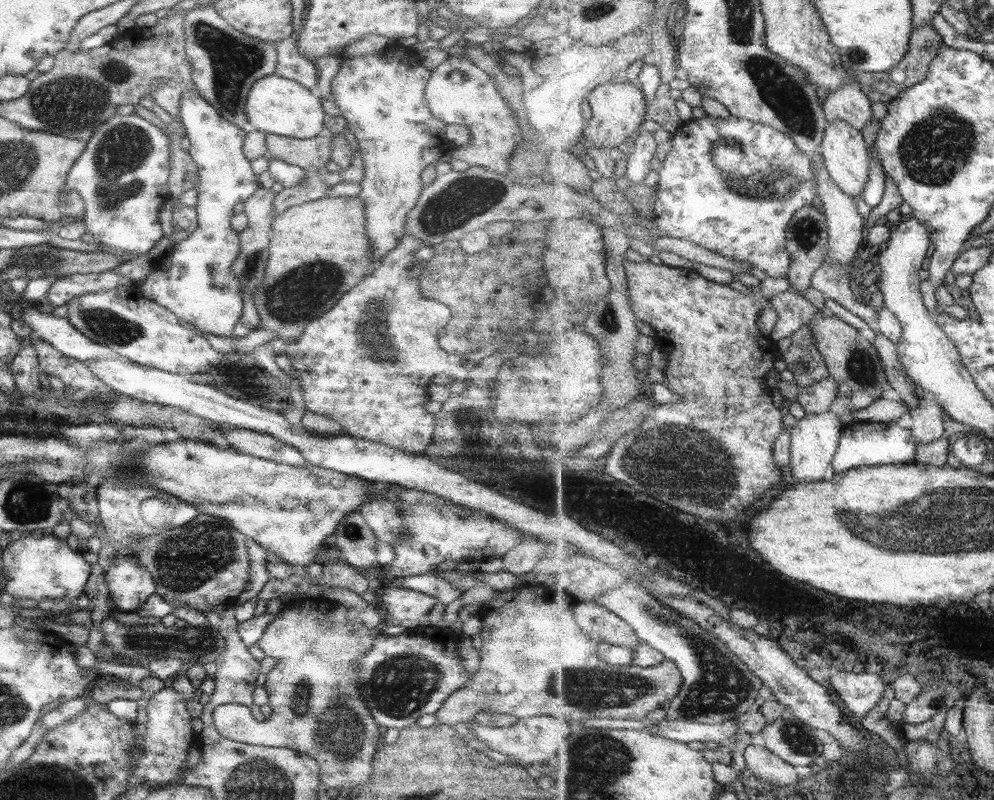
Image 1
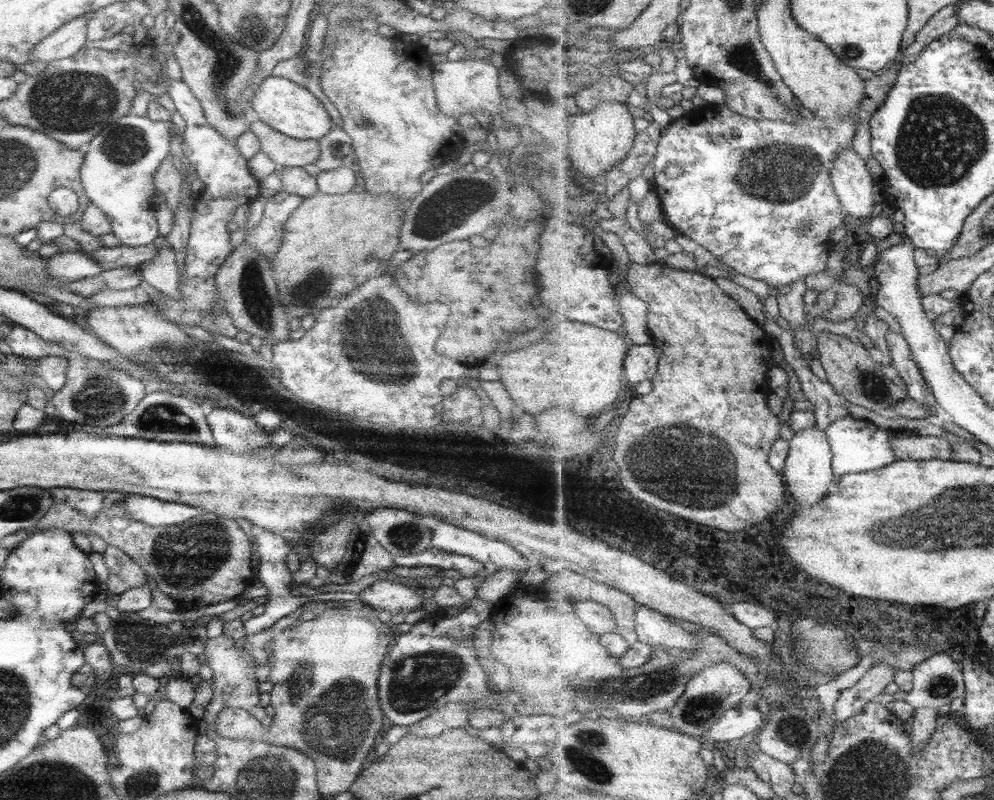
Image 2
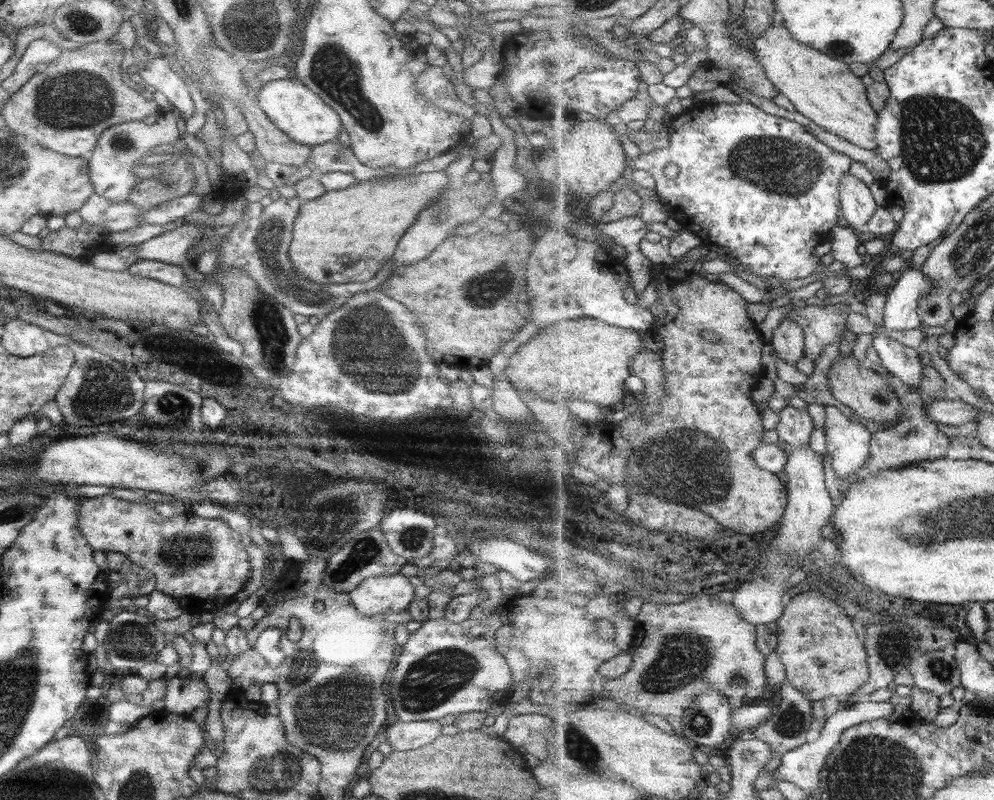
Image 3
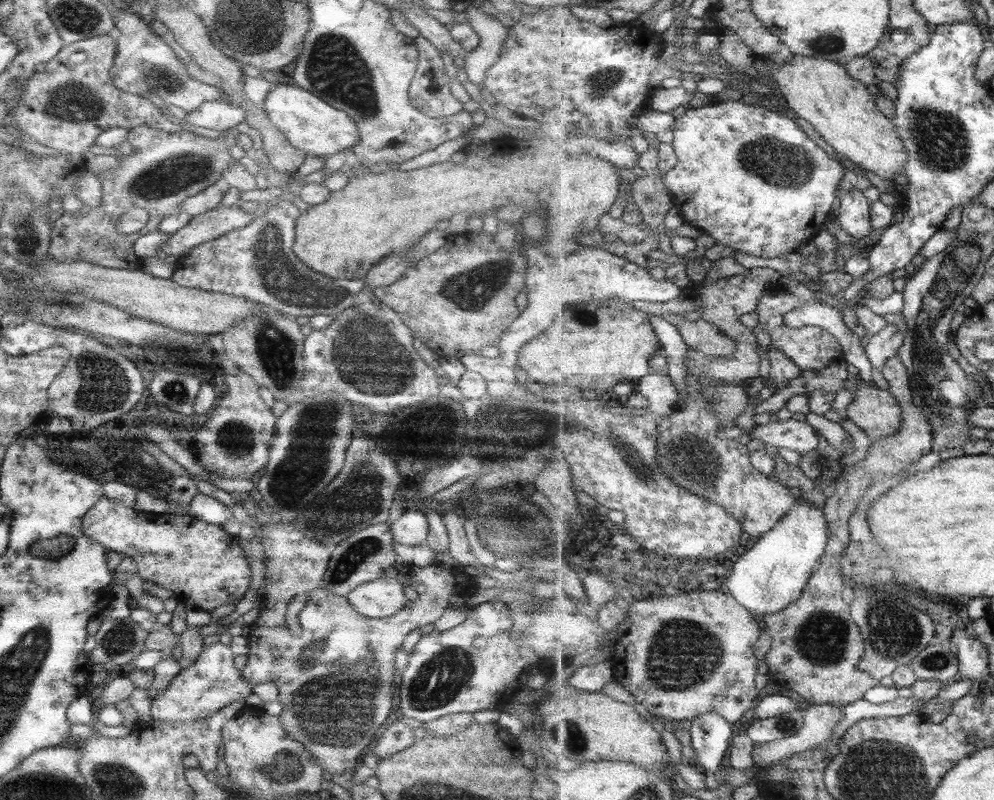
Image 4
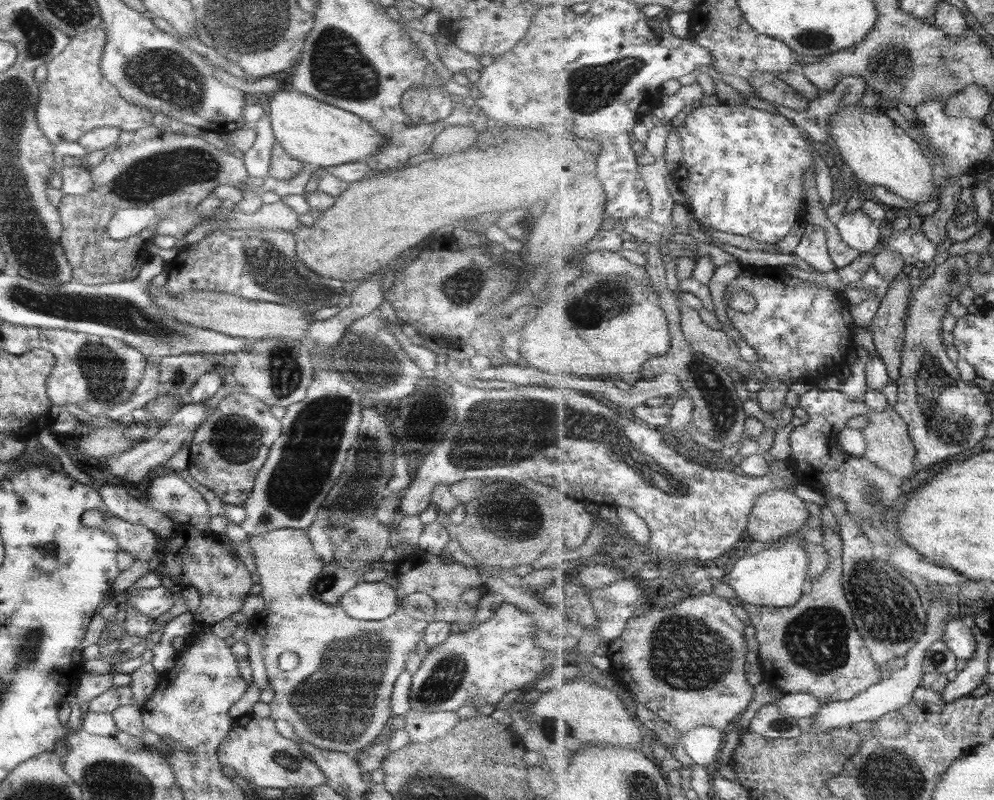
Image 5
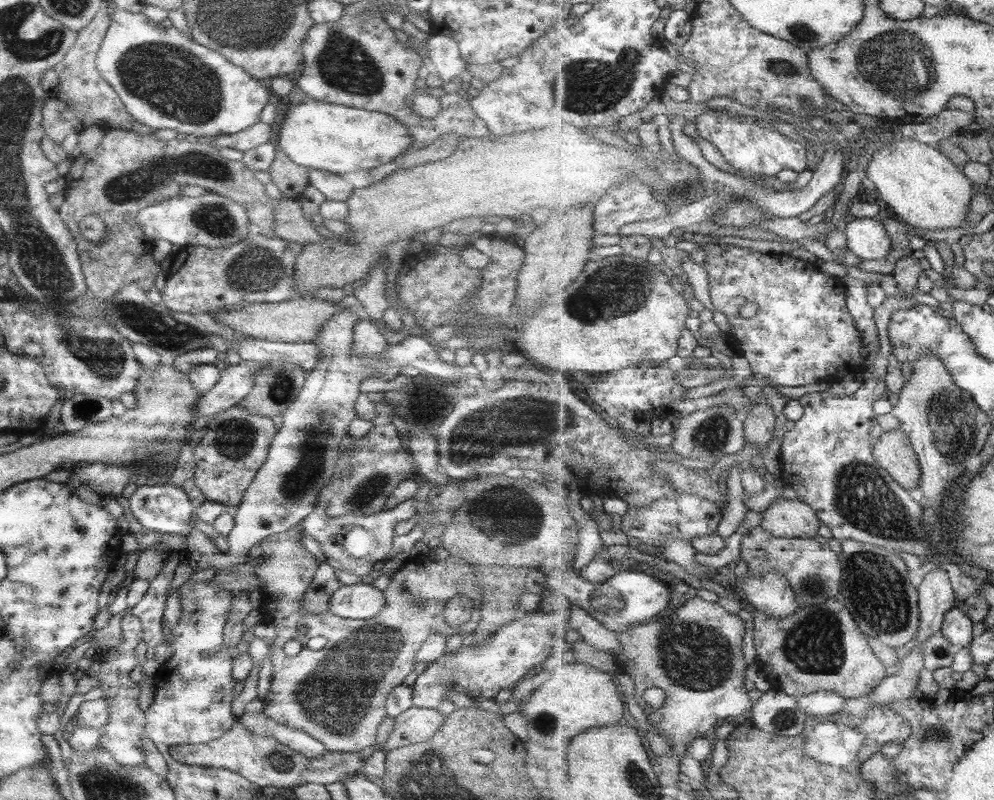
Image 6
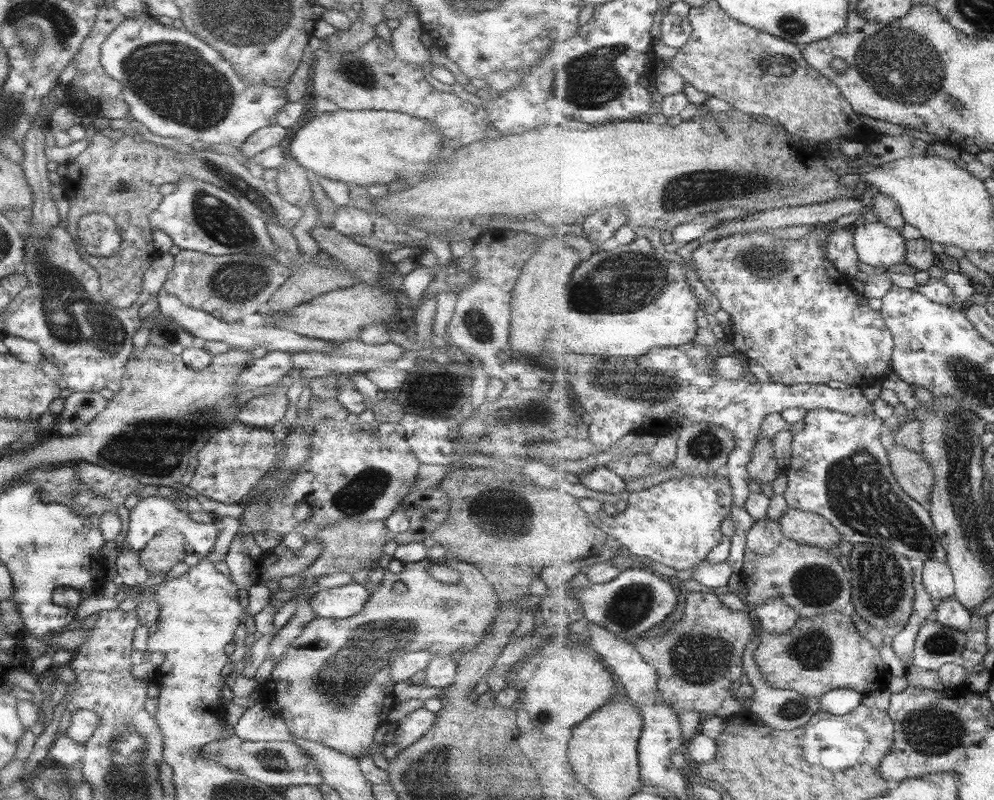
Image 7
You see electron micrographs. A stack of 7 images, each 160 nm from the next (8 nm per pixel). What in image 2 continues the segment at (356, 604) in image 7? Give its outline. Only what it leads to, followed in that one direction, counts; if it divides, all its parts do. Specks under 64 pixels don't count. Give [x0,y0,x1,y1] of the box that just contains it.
[359,579,421,615]

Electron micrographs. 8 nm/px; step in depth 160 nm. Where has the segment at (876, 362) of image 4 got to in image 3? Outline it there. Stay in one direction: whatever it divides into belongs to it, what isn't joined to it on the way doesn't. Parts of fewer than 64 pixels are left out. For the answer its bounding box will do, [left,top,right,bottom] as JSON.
[884,266,935,330]

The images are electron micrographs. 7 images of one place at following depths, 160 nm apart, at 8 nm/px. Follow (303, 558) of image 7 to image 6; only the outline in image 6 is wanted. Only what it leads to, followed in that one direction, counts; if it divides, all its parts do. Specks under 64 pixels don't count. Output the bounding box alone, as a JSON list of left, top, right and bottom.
[211,557,265,595]

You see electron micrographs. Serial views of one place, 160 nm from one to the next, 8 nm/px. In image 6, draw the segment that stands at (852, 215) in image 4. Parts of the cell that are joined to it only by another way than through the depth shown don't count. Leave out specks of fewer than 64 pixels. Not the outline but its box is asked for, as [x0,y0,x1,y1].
[846,218,893,261]

